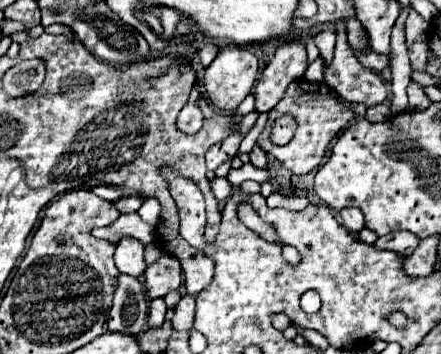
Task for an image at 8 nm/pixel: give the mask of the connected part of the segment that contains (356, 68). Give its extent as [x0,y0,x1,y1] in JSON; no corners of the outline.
[325,20,387,108]

